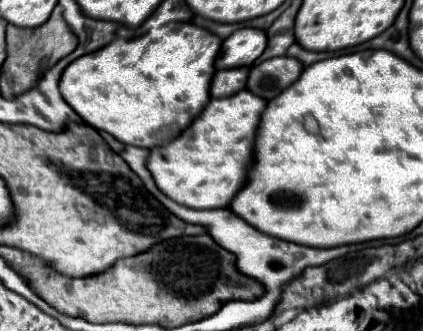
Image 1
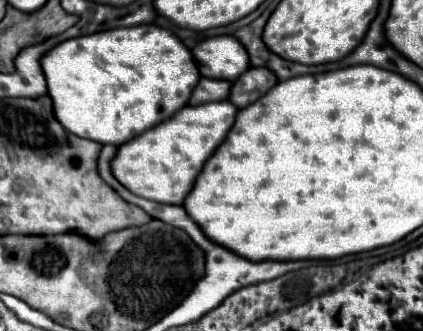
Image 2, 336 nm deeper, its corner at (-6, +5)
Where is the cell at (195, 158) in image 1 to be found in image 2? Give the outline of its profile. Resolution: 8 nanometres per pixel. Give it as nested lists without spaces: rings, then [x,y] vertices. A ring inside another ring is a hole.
[[[228,101],[204,103],[196,107],[186,105],[174,117],[158,123],[146,133],[140,133],[138,137],[134,137],[134,141],[120,145],[114,159],[110,161],[112,175],[138,197],[146,197],[156,203],[182,205],[202,165],[232,127],[236,111],[238,109],[234,109],[234,105],[230,105]]]

